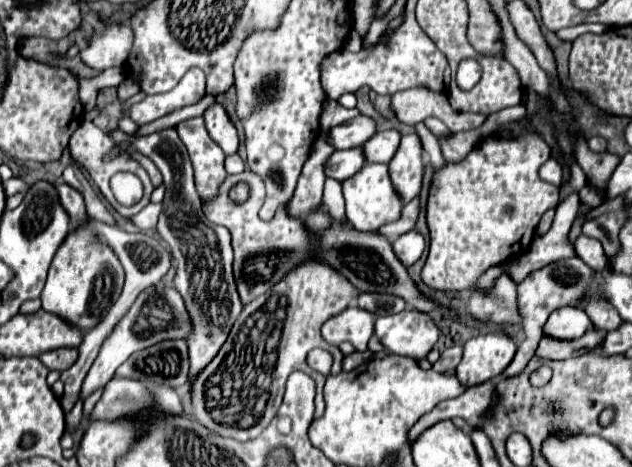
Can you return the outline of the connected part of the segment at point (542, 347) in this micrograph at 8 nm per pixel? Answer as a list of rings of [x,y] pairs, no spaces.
[[[598,329],[586,331],[580,339],[570,339],[570,341],[548,339],[548,335],[542,335],[542,339],[538,341],[538,347],[536,347],[536,355],[546,357],[546,359],[576,357],[576,355],[582,355],[588,349],[596,347],[596,343],[600,343],[600,339],[602,339],[602,331],[598,331]]]

